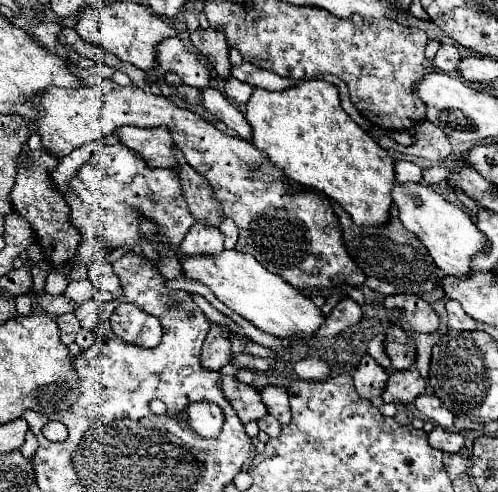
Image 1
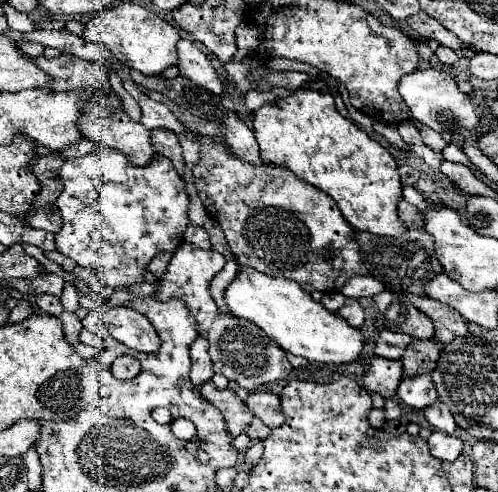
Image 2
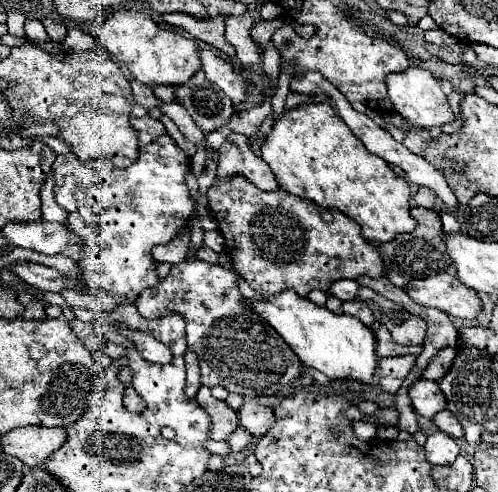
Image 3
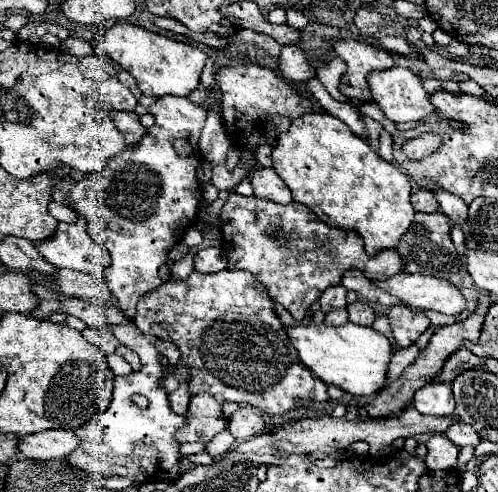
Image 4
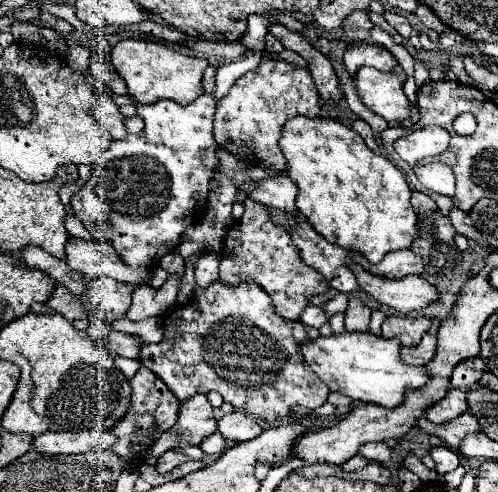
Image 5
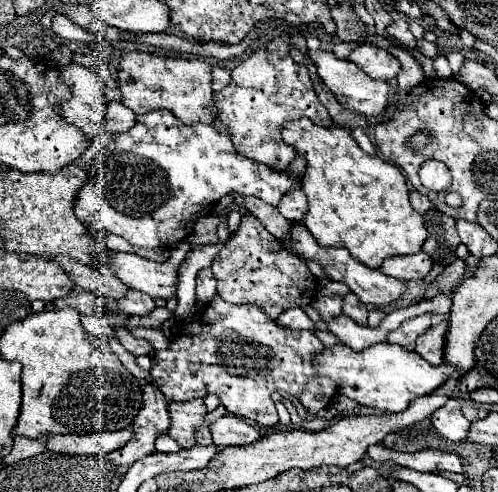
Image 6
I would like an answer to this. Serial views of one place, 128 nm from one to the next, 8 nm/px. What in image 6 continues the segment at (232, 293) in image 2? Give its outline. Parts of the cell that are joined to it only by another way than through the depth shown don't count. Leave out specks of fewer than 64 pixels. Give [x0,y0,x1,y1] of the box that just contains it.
[316,344,454,412]

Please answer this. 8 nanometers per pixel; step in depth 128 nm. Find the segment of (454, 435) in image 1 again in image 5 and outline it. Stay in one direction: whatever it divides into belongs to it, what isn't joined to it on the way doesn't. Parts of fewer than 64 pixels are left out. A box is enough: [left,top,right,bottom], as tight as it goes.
[430,446,460,474]

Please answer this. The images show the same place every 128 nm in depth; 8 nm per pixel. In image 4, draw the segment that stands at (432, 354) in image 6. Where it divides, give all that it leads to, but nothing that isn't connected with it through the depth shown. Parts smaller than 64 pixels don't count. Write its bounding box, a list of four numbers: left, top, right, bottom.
[388,344,420,382]

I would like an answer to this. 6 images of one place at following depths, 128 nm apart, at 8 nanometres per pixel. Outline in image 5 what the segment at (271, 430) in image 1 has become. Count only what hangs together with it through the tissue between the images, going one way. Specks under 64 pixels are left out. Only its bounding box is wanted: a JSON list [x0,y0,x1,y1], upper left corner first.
[200,432,226,454]

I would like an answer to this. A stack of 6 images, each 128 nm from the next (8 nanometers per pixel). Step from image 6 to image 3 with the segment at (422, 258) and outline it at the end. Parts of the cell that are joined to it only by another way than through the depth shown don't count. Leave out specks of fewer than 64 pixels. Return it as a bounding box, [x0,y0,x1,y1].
[208,176,384,298]

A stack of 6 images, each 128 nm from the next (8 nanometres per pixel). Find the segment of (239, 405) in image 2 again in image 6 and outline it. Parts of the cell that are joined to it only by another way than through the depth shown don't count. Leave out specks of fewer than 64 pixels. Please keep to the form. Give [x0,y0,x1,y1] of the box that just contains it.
[168,400,206,448]

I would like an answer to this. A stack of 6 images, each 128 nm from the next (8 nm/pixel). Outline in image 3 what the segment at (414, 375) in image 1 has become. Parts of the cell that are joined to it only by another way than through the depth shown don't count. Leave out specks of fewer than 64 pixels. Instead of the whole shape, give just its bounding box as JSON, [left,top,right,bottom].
[410,380,446,418]

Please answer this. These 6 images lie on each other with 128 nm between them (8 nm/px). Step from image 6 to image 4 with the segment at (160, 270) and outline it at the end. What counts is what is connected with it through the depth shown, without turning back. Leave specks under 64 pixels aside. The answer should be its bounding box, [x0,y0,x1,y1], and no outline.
[36,216,110,276]

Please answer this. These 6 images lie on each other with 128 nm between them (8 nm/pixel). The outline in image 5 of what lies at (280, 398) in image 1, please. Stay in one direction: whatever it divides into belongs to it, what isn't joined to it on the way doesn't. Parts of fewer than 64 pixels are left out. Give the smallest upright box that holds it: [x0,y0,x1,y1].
[218,412,262,442]

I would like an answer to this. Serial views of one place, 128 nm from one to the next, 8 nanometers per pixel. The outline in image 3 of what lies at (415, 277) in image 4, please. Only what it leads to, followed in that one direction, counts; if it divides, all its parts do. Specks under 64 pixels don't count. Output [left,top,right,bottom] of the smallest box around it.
[404,272,482,318]

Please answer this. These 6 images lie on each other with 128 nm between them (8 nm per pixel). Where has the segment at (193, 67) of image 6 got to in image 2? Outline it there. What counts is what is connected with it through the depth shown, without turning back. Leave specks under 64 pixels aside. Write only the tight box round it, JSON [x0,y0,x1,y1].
[82,4,180,76]

